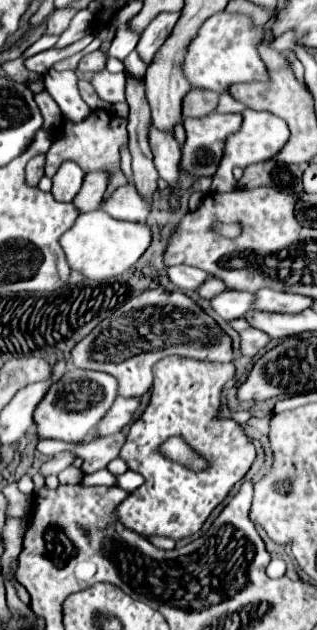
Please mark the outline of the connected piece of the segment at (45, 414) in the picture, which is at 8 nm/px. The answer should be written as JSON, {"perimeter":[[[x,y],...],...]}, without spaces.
{"perimeter":[[[71,366],[67,374],[55,386],[51,386],[47,396],[35,410],[39,436],[55,438],[61,442],[81,442],[95,428],[95,424],[99,424],[99,420],[107,414],[115,398],[117,398],[117,380],[113,376],[107,376],[105,372],[79,370]]]}

